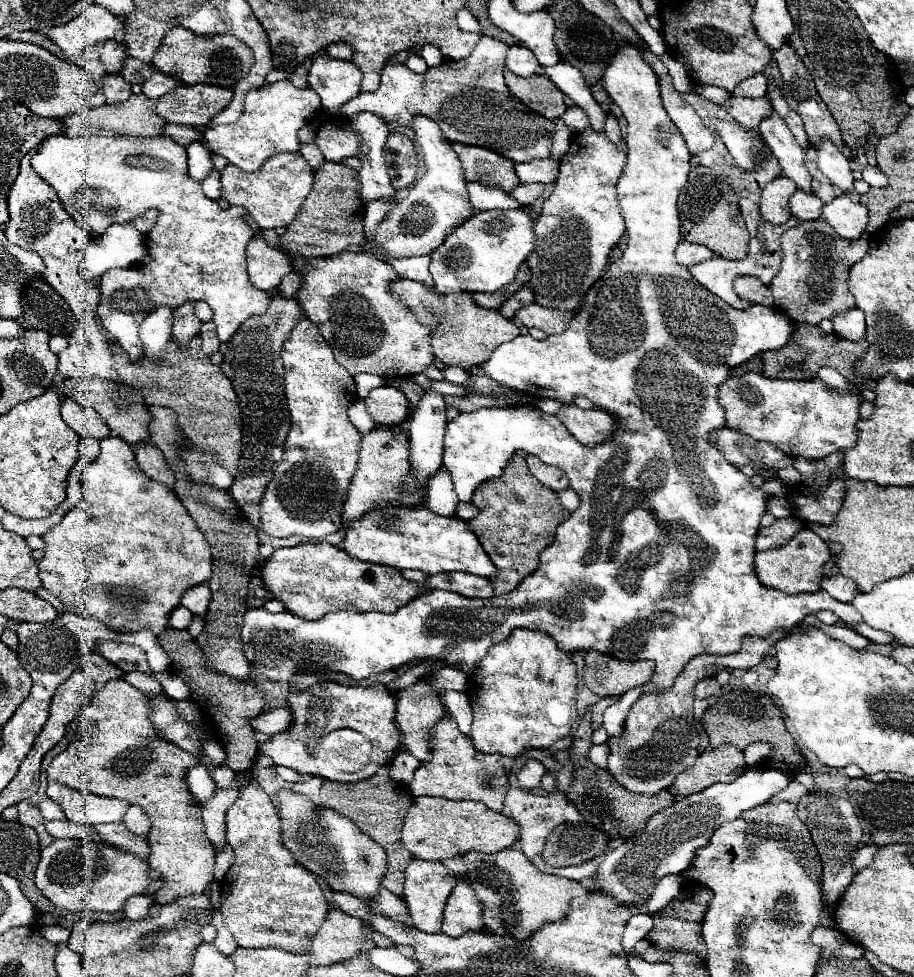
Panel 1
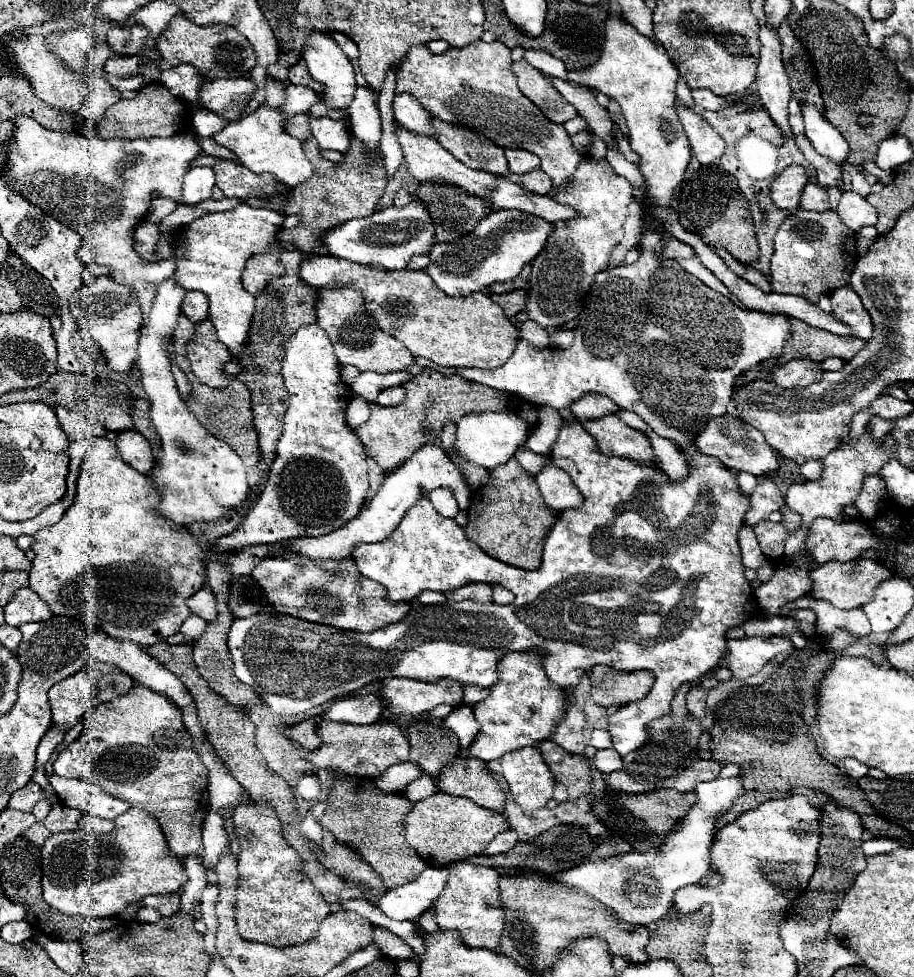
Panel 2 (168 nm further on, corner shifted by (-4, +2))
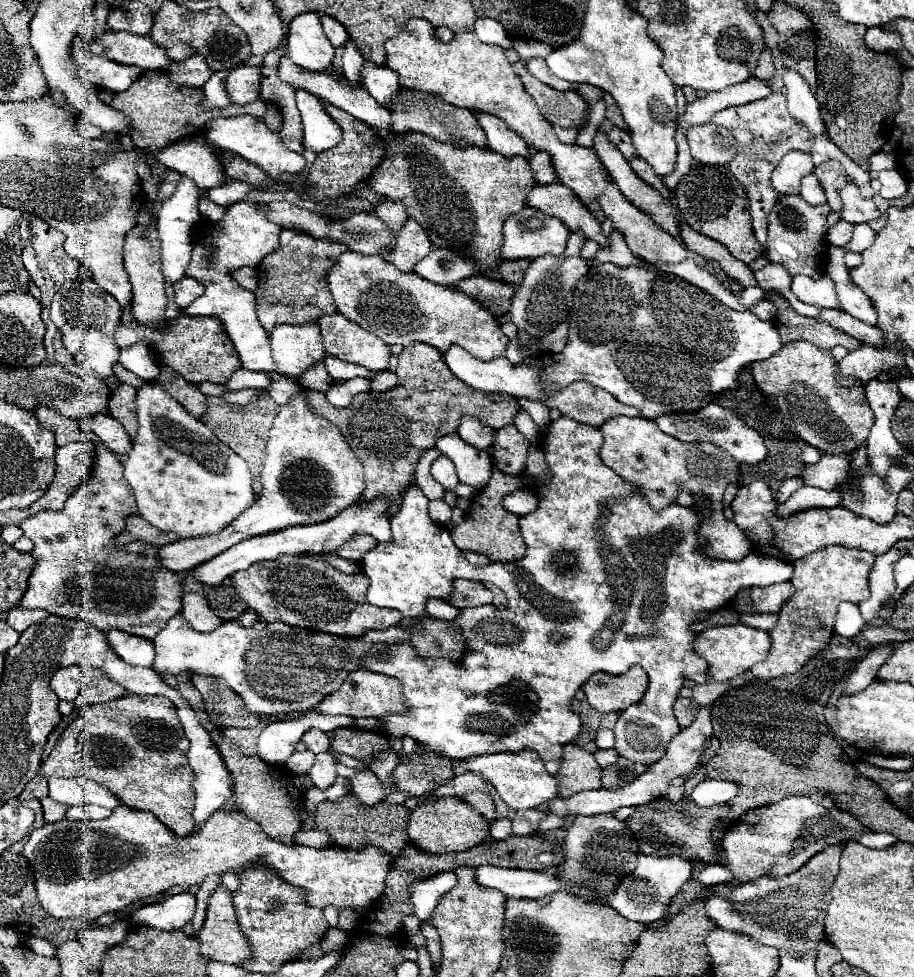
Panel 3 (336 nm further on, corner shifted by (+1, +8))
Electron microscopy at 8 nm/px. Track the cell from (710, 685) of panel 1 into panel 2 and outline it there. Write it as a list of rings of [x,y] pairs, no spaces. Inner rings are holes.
[[[691,689],[687,693],[687,709],[695,719],[705,717],[705,697],[707,697],[707,691],[701,691],[701,689]]]

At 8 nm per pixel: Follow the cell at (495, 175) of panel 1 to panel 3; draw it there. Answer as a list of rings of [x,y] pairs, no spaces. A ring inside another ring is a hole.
[[[400,89],[396,101],[392,101],[392,105],[390,105],[390,111],[392,111],[392,129],[398,133],[408,133],[408,131],[422,133],[422,135],[428,135],[430,139],[436,139],[440,143],[450,143],[458,149],[488,147],[484,129],[480,127],[478,119],[468,109],[448,105],[446,101],[440,101],[440,97],[436,97],[432,93]]]

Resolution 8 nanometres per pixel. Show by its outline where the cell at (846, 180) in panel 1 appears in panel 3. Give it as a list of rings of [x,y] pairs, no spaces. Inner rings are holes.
[[[784,69],[784,87],[786,87],[786,101],[788,101],[788,111],[794,119],[798,119],[812,137],[824,135],[824,119],[820,115],[820,105],[814,99],[808,83],[790,69]]]

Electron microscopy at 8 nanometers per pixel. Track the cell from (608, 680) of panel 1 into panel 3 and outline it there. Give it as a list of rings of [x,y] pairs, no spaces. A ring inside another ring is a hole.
[[[630,667],[624,675],[594,673],[582,689],[596,711],[624,711],[628,705],[642,699],[648,689],[648,675],[642,667]]]

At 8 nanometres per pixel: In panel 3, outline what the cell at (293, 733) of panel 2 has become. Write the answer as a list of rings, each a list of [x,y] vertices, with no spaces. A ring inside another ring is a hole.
[[[310,729],[304,733],[302,741],[306,743],[306,747],[312,751],[312,753],[326,753],[330,749],[330,739],[324,731],[320,729]]]

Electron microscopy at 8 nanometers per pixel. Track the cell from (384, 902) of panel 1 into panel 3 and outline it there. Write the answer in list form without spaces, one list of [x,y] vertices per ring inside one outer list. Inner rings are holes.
[[[320,829],[298,831],[294,835],[294,843],[298,843],[298,845],[310,845],[310,847],[316,847],[316,849],[326,849],[326,847],[334,845],[330,835],[326,831],[320,831]]]

